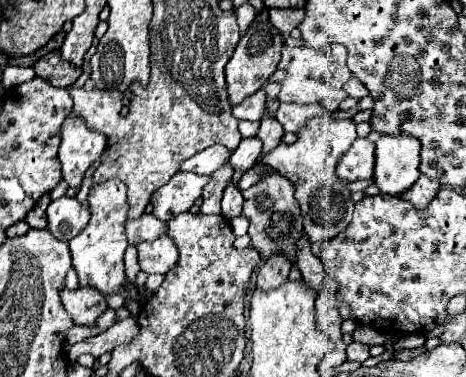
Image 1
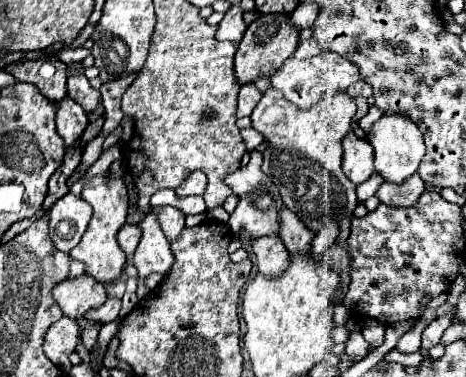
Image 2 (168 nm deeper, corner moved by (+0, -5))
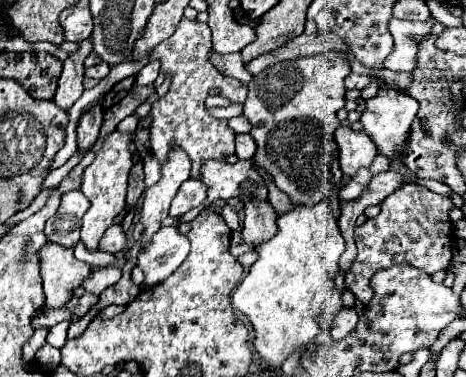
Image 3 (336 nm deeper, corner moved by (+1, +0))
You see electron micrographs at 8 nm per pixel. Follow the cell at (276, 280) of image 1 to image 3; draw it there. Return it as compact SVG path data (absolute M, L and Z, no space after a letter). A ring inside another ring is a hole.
M267 201L245 203L245 227L241 239L249 247L257 247L269 241L277 233L277 215Z

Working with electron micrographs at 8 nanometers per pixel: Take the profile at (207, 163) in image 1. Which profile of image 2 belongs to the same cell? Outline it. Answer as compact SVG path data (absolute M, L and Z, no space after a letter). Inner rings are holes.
M200 170L192 172L190 178L184 180L176 188L176 196L180 196L180 198L184 198L184 196L202 196L204 190L206 190L206 184L208 184L208 180L206 180L204 172L200 172Z

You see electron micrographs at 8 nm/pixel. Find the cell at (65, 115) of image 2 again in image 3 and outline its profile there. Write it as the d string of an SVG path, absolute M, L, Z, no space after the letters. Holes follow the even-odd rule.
M85 39L81 41L81 47L71 53L71 57L63 63L63 73L59 77L59 87L55 91L55 103L57 107L61 107L63 111L69 111L73 107L73 103L81 97L83 93L83 61L85 57L91 53L91 41Z

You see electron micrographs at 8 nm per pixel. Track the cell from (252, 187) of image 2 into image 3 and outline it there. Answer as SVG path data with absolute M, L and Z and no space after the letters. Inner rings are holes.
M207 161L201 169L201 181L207 183L207 199L203 201L201 207L196 207L188 211L177 223L175 227L179 227L181 223L190 223L199 213L201 209L205 209L205 205L209 205L218 199L261 199L267 201L267 183L261 177L261 173L255 169L253 161L239 161L235 165L231 163L223 163L223 161Z

